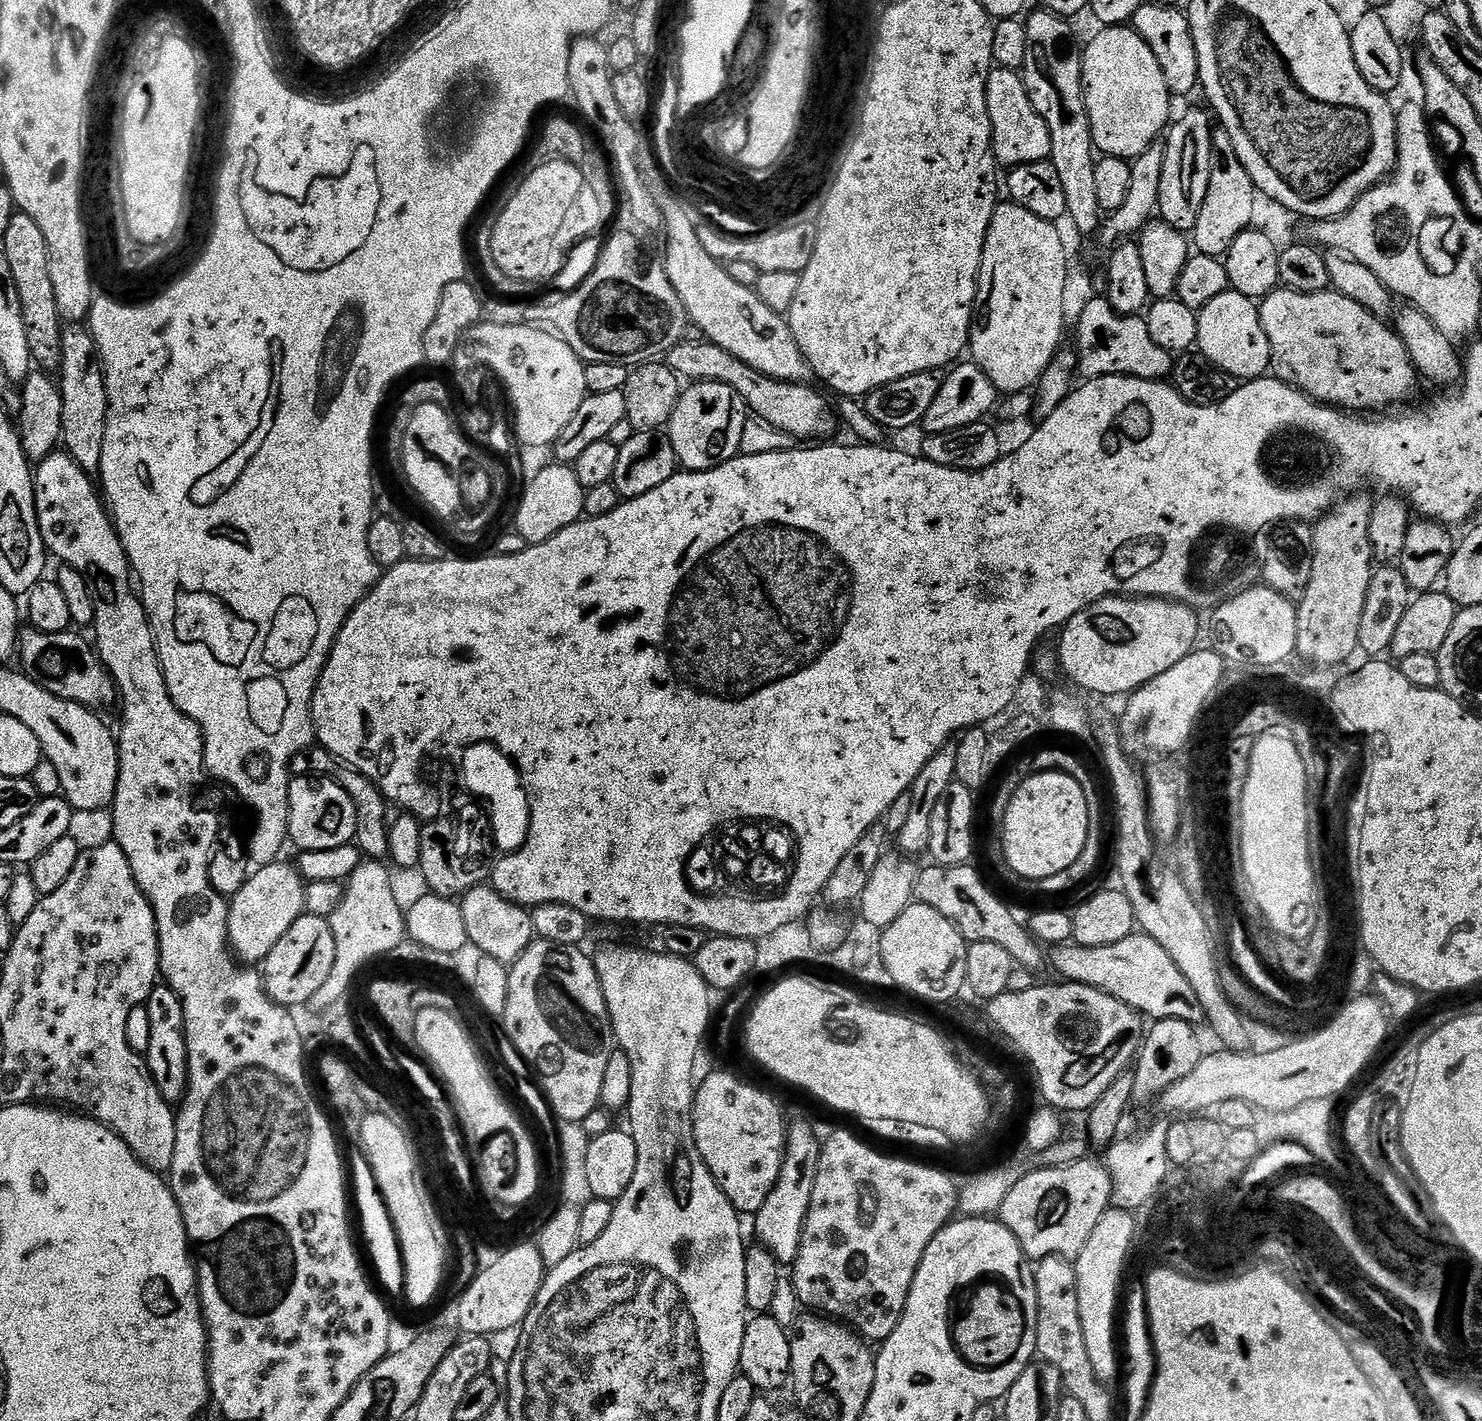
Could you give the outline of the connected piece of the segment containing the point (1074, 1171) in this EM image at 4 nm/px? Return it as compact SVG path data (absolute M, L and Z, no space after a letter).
M1076 1160L1061 1168L1040 1168L1037 1172L1024 1172L1018 1186L1006 1194L998 1218L1018 1238L1025 1256L1033 1261L1047 1256L1075 1258L1086 1246L1098 1218L1106 1214L1111 1205L1111 1176L1105 1165L1096 1160Z

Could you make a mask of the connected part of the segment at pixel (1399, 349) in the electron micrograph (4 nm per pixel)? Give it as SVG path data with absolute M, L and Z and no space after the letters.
M1280 286L1275 292L1269 296L1265 296L1258 304L1260 310L1260 325L1262 330L1266 330L1266 334L1270 338L1270 354L1272 355L1272 363L1270 365L1270 372L1273 377L1287 384L1291 384L1299 392L1304 392L1311 398L1311 400L1318 401L1319 404L1325 406L1335 406L1341 410L1351 410L1356 414L1368 414L1373 410L1384 410L1387 404L1403 405L1408 395L1416 388L1416 380L1418 381L1418 373L1416 367L1410 362L1410 354L1406 350L1406 346L1400 341L1400 335L1396 333L1395 327L1388 328L1383 319L1375 316L1364 306L1354 302L1353 298L1344 297L1342 293L1329 290L1327 292L1315 292L1314 294L1302 294L1295 292L1289 288Z

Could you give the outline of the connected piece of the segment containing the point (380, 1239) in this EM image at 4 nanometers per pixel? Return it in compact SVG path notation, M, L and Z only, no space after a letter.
M362 1147L355 1149L352 1160L350 1156L350 1180L354 1185L354 1200L360 1203L360 1220L364 1223L364 1240L368 1243L368 1252L372 1255L372 1264L376 1267L375 1279L380 1279L379 1287L389 1297L404 1296L404 1259L400 1253L400 1244L396 1241L396 1228L390 1218L388 1195L384 1192L384 1184L380 1184L380 1176L376 1176L376 1164L366 1155Z

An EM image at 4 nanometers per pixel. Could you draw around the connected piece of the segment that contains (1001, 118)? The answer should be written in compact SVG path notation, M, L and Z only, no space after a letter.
M993 67L986 82L986 110L992 127L992 155L1001 169L1011 170L1049 159L1050 130L1046 130L1042 114L1034 110L1034 102L1030 102L1030 94L1026 94L1024 77L1019 71Z

